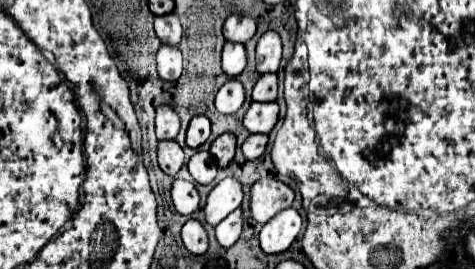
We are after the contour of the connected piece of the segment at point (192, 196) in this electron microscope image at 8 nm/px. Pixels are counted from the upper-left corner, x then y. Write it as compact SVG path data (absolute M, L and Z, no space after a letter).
M176 178L172 184L172 202L180 214L190 216L194 210L198 210L200 196L198 196L198 190L194 188L194 184L190 184L182 178Z

